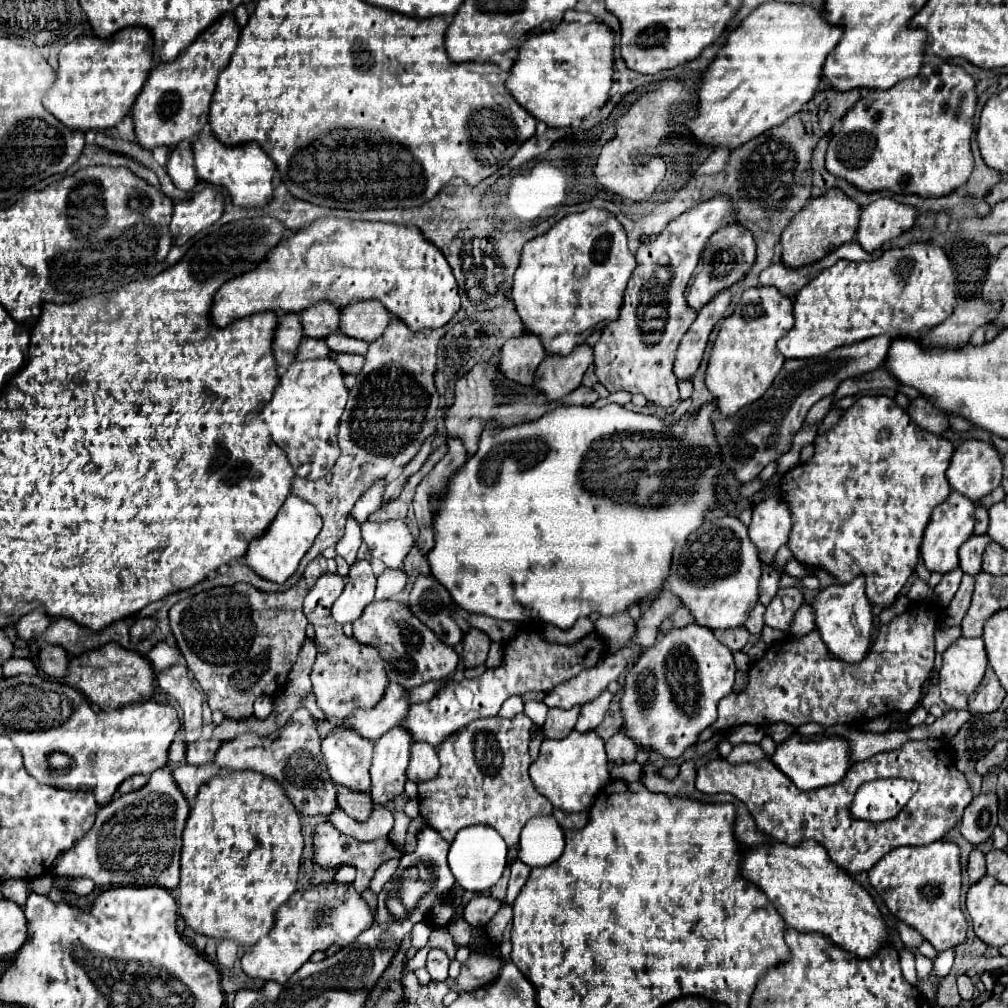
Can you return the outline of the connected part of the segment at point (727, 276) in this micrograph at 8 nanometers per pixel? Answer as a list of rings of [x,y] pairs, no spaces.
[[[731,224],[731,226],[725,226],[725,230],[715,232],[701,254],[693,280],[689,282],[689,288],[687,288],[689,306],[695,310],[701,310],[719,290],[739,282],[749,272],[753,262],[755,262],[755,238],[745,226]]]

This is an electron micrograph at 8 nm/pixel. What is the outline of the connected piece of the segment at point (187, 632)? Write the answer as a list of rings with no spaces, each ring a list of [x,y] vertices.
[[[317,556],[305,568],[295,588],[291,588],[287,594],[265,594],[249,584],[235,584],[231,588],[219,586],[207,592],[187,596],[171,606],[169,610],[171,632],[177,640],[177,646],[183,652],[189,672],[193,672],[193,678],[199,682],[201,690],[205,692],[211,710],[223,710],[231,718],[251,716],[253,702],[259,696],[275,696],[285,688],[287,672],[295,664],[295,658],[299,656],[299,650],[303,648],[303,642],[307,638],[305,636],[307,618],[301,612],[301,600],[305,598],[305,594],[317,582],[319,576],[335,570],[337,570],[335,560]]]

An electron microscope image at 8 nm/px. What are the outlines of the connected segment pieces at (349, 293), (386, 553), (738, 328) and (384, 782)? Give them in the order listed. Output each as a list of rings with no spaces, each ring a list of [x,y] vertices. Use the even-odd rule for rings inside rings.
[[[319,218],[307,228],[301,228],[295,236],[283,240],[277,248],[267,254],[267,260],[259,268],[227,282],[213,298],[211,320],[217,326],[227,326],[235,318],[251,316],[255,312],[283,310],[283,312],[301,312],[315,302],[329,300],[335,306],[343,308],[359,300],[379,300],[385,308],[403,320],[411,330],[423,328],[441,328],[445,326],[459,310],[459,288],[453,276],[451,266],[447,264],[443,252],[427,242],[419,234],[417,226],[397,226],[385,222],[355,222],[347,218]]]
[[[403,520],[387,522],[361,522],[361,536],[373,558],[381,560],[385,566],[401,568],[407,552],[415,544],[411,532]]]
[[[755,286],[743,292],[741,302],[737,304],[735,312],[729,318],[725,318],[719,328],[717,340],[713,342],[713,350],[711,350],[707,376],[705,376],[705,384],[711,390],[713,398],[717,398],[717,408],[723,416],[735,414],[737,410],[759,400],[765,394],[765,390],[771,386],[771,382],[775,380],[775,376],[779,374],[785,362],[783,354],[779,354],[777,350],[777,340],[783,334],[787,334],[791,326],[793,326],[793,300],[789,296],[781,294],[779,290],[771,286]]]
[[[391,728],[375,742],[371,764],[371,798],[377,806],[403,792],[405,770],[411,756],[411,734],[405,728]]]

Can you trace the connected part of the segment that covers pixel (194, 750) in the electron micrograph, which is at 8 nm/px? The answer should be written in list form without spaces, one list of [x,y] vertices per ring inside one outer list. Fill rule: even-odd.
[[[201,738],[201,740],[197,740],[197,742],[193,742],[193,744],[189,744],[187,746],[187,764],[195,764],[195,766],[203,766],[203,764],[209,764],[209,762],[213,762],[213,758],[215,758],[215,752],[217,752],[217,748],[219,748],[219,740],[215,740],[215,738]]]

